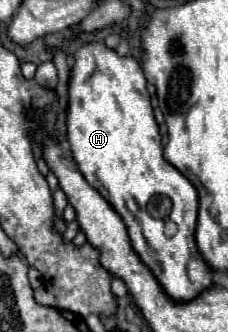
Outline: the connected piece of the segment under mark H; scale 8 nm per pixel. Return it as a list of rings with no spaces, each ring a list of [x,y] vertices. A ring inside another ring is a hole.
[[[100,41],[86,43],[74,51],[74,65],[68,81],[66,139],[80,173],[122,215],[132,247],[152,269],[162,289],[176,301],[190,301],[200,295],[200,291],[210,287],[212,271],[200,257],[194,241],[198,193],[196,187],[162,157],[160,131],[150,105],[146,77],[134,57],[120,57],[114,49],[108,49]],[[168,219],[178,225],[178,233],[174,237],[164,235],[164,225]]]

